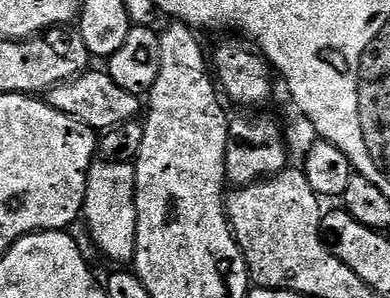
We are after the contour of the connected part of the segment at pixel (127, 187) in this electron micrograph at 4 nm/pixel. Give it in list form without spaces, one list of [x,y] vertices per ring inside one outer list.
[[[94,161],[85,177],[85,209],[83,222],[86,222],[96,249],[102,250],[117,264],[132,263],[135,256],[135,236],[137,235],[137,213],[135,212],[135,172],[133,162]]]

